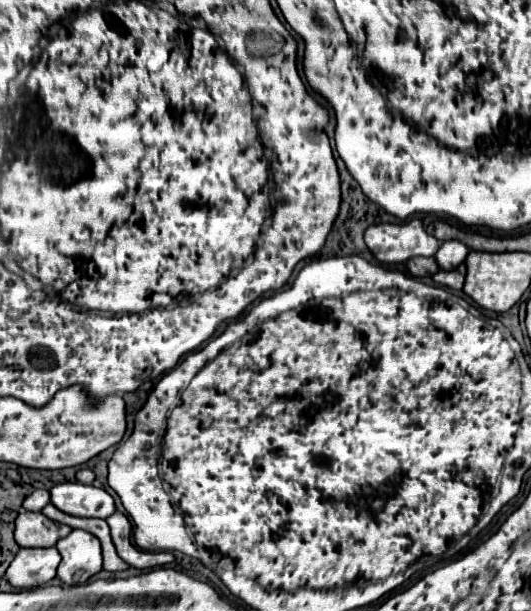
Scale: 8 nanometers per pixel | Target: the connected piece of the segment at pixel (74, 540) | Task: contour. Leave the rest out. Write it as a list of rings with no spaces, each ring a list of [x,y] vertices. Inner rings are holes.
[[[73,529],[57,541],[57,549],[61,553],[57,577],[65,585],[81,585],[101,571],[101,543],[89,531]]]

